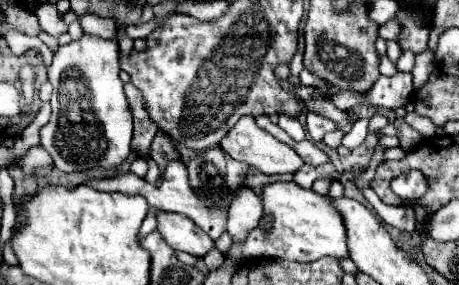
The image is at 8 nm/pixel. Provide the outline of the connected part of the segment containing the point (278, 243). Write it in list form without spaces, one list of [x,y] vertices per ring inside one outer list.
[[[268,183],[260,189],[260,199],[264,207],[262,219],[272,217],[272,229],[256,227],[252,229],[244,241],[234,243],[230,247],[230,257],[234,261],[240,259],[256,259],[256,257],[274,257],[274,259],[290,259],[290,261],[316,261],[320,257],[348,257],[344,223],[336,209],[332,209],[328,197],[320,197],[314,191],[302,189],[296,183]]]

